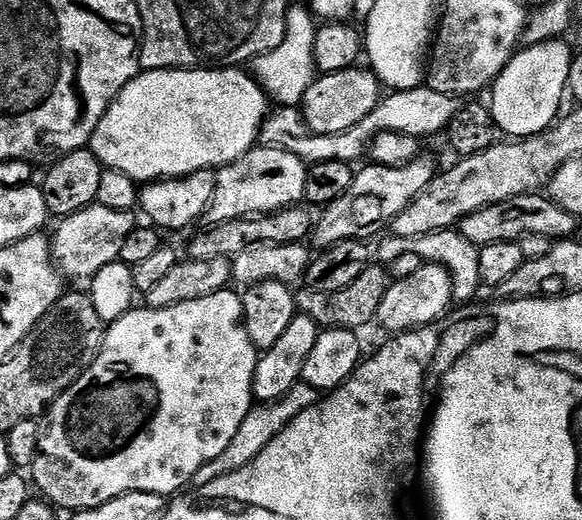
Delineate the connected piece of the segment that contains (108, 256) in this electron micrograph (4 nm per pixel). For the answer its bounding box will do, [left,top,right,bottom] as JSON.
[51,205,137,281]

